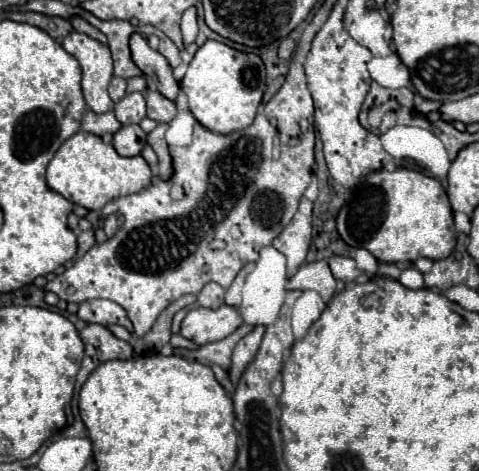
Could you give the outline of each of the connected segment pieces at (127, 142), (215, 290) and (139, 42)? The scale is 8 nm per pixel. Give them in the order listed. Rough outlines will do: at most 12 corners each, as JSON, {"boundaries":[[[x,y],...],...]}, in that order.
{"boundaries":[[[124,125],[112,145],[124,157],[138,155],[146,145],[140,125]],[[206,283],[198,305],[216,309],[224,305],[226,289]],[[132,33],[130,51],[138,69],[174,101],[180,87],[166,57],[142,33]]]}

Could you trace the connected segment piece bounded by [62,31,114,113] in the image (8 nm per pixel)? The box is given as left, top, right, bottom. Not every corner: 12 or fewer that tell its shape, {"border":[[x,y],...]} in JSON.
{"border":[[78,31],[62,47],[82,67],[86,105],[96,113],[114,107],[110,49]]}

